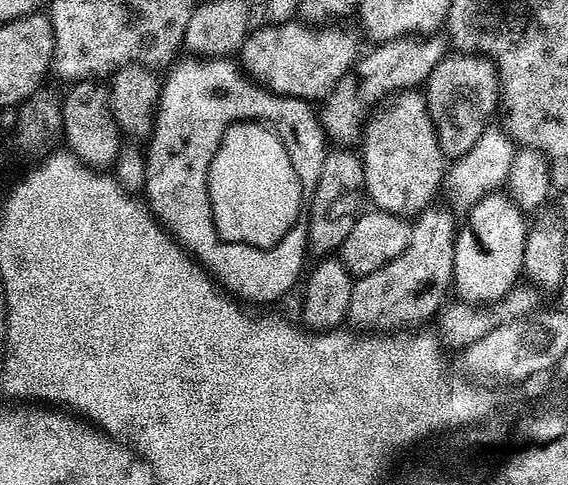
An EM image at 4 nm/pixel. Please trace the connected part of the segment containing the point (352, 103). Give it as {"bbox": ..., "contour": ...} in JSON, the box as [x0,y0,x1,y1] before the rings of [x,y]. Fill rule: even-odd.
{"bbox":[318,34,450,146],"contour":[[[420,34],[410,36],[399,36],[396,40],[386,40],[372,46],[372,49],[365,51],[352,65],[350,71],[339,80],[330,90],[330,94],[324,97],[318,108],[320,124],[324,127],[324,135],[329,141],[337,140],[335,143],[340,146],[352,146],[352,143],[359,141],[364,135],[364,125],[370,113],[381,102],[389,96],[405,90],[416,90],[427,80],[430,70],[438,66],[443,56],[449,55],[450,44],[440,34]]]}

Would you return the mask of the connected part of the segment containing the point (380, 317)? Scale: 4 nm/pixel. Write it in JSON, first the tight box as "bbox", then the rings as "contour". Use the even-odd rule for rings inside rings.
{"bbox":[348,206,458,330],"contour":[[[429,206],[411,221],[412,233],[406,250],[374,274],[359,277],[352,285],[348,320],[360,330],[412,330],[439,313],[444,295],[453,283],[454,246],[458,220],[447,207]]]}

